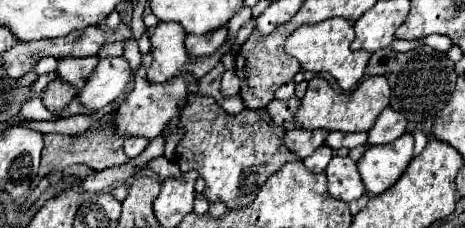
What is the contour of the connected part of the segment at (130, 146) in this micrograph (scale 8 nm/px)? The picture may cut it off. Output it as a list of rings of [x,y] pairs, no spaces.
[[[130,136],[124,142],[124,152],[126,152],[128,158],[136,158],[138,154],[142,154],[146,150],[148,144],[150,144],[150,140],[144,138],[144,136]]]

